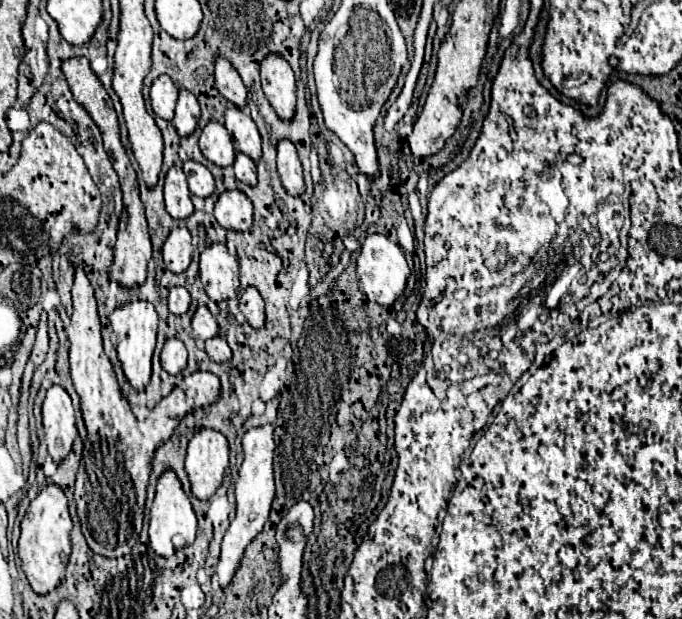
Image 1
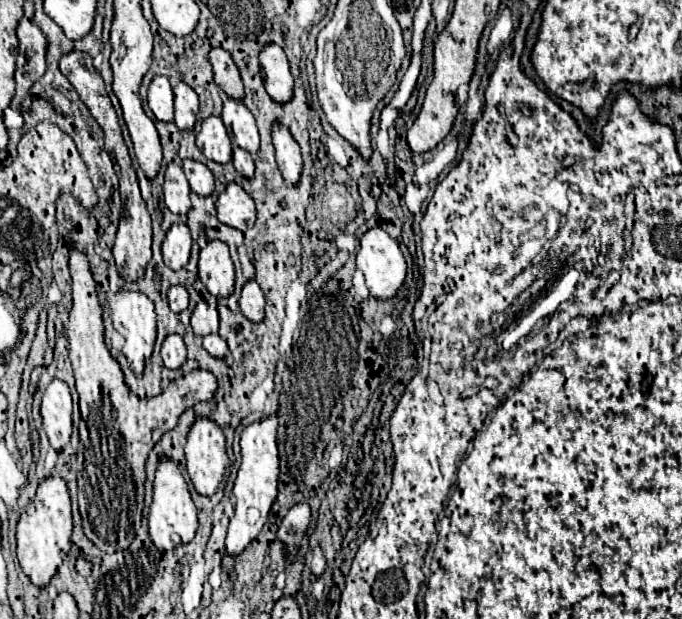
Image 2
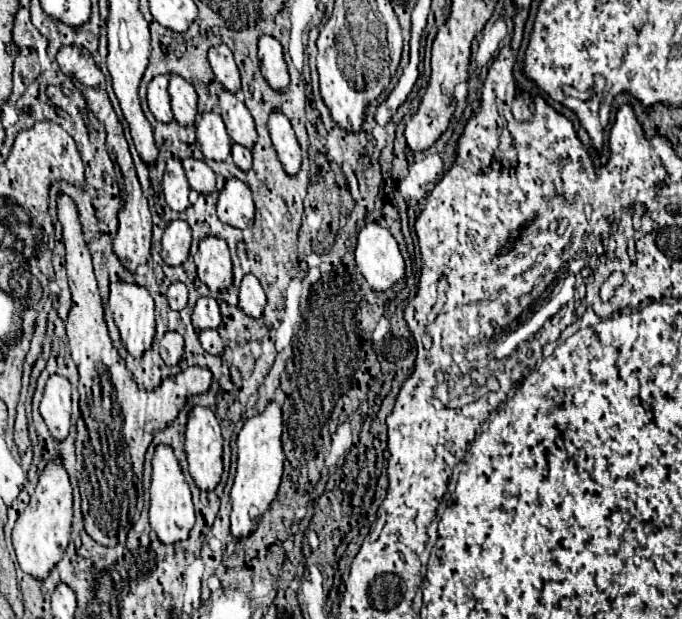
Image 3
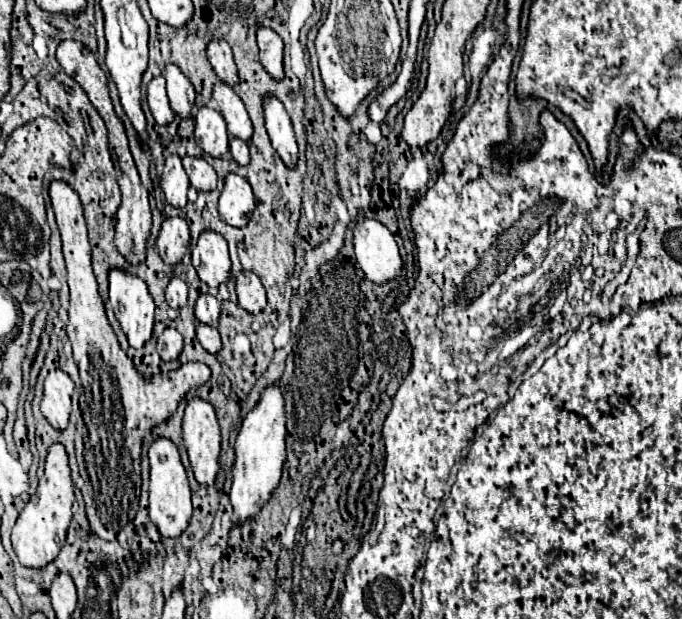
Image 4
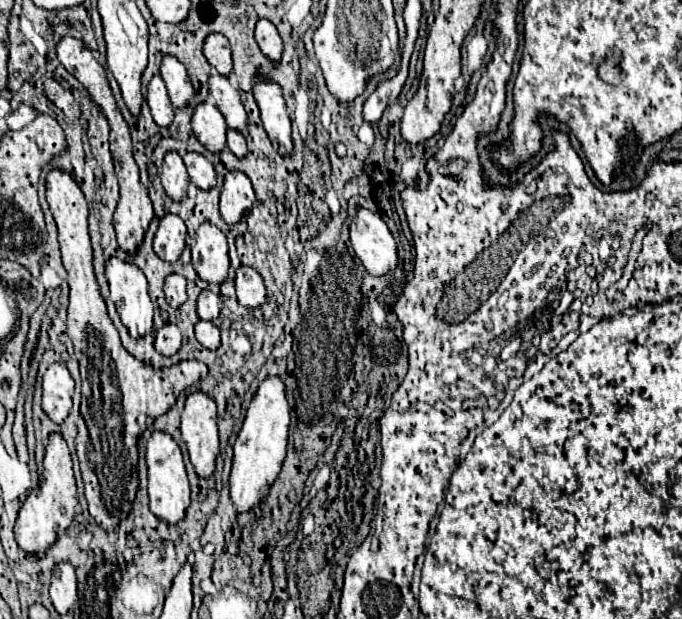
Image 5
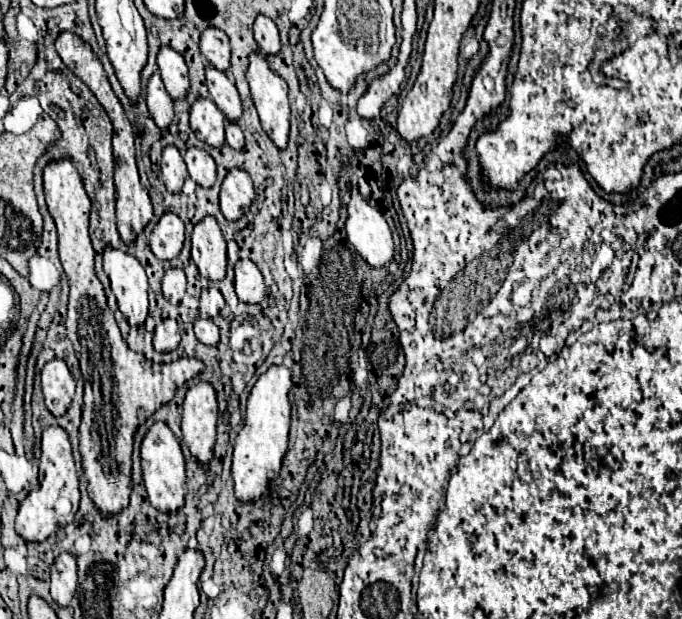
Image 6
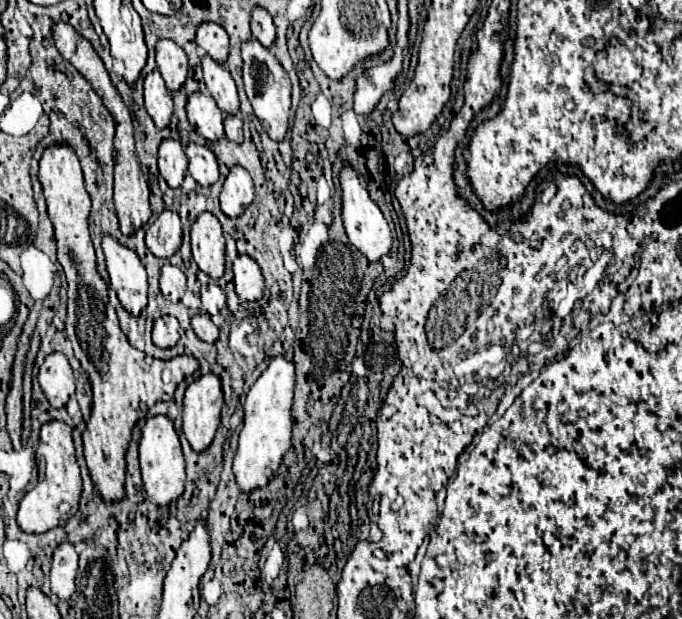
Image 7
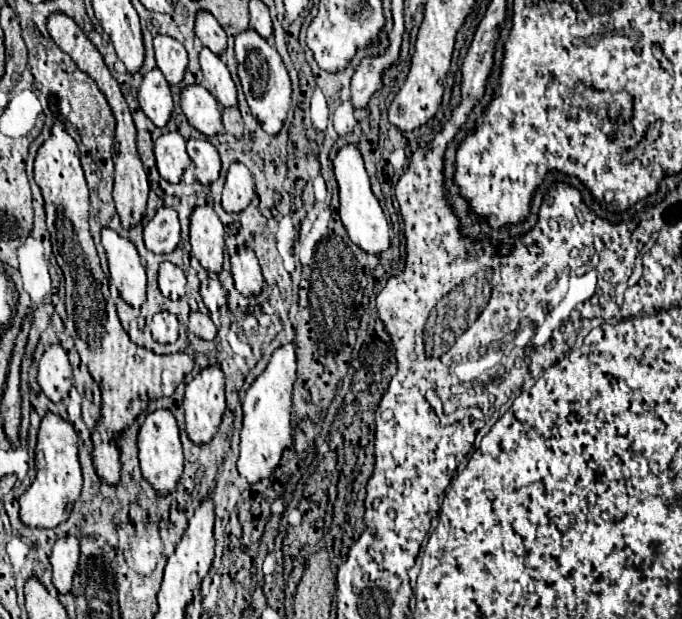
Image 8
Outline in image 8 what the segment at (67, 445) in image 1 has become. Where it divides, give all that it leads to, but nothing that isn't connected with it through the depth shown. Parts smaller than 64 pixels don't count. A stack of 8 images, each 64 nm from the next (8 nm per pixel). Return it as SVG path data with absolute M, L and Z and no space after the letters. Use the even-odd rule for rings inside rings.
M52 344L42 354L38 364L38 384L52 402L62 400L72 388L72 366L60 344Z

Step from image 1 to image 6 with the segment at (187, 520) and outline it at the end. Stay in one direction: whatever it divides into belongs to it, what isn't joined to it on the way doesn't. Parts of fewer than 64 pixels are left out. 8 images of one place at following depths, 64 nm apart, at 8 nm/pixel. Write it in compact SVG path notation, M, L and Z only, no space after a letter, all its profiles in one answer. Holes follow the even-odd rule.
M154 422L142 440L140 456L142 456L144 486L150 504L162 512L178 510L184 504L186 496L186 474L184 474L184 456L180 450L180 442L176 440L174 432L164 422Z

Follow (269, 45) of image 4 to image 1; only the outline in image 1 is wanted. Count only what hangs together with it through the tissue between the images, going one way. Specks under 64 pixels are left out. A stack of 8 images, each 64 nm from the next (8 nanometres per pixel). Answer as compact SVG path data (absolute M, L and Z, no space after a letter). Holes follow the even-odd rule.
M270 52L260 64L260 76L268 102L280 118L290 120L296 106L296 86L290 64L278 52Z

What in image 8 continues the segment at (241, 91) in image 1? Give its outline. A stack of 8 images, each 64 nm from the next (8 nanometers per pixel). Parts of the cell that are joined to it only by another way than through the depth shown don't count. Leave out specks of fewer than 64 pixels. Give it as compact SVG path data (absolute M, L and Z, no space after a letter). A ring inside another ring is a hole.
M210 12L196 14L194 30L196 30L196 36L202 40L202 44L208 46L214 54L220 54L226 48L226 34Z

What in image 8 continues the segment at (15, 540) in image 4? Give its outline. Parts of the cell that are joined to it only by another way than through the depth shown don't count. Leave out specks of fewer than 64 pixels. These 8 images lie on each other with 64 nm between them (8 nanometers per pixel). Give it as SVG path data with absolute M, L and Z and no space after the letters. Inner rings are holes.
M46 412L38 430L36 478L20 496L20 520L30 528L54 528L68 520L72 504L82 490L82 472L78 462L78 434L60 414Z

